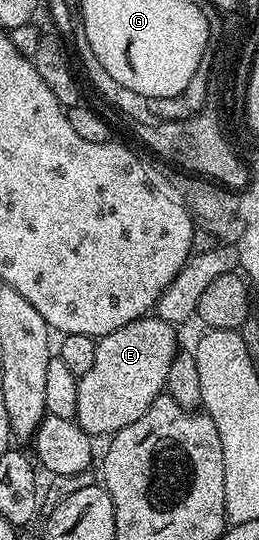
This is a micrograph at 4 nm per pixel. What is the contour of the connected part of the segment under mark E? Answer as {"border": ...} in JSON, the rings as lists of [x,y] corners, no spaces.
{"border":[[[148,314],[113,330],[113,334],[98,337],[97,354],[93,357],[93,366],[77,380],[77,406],[74,419],[92,438],[110,438],[125,426],[137,422],[145,410],[157,397],[164,395],[169,378],[169,366],[173,362],[177,345],[175,345],[176,325],[166,324],[154,314]]]}

